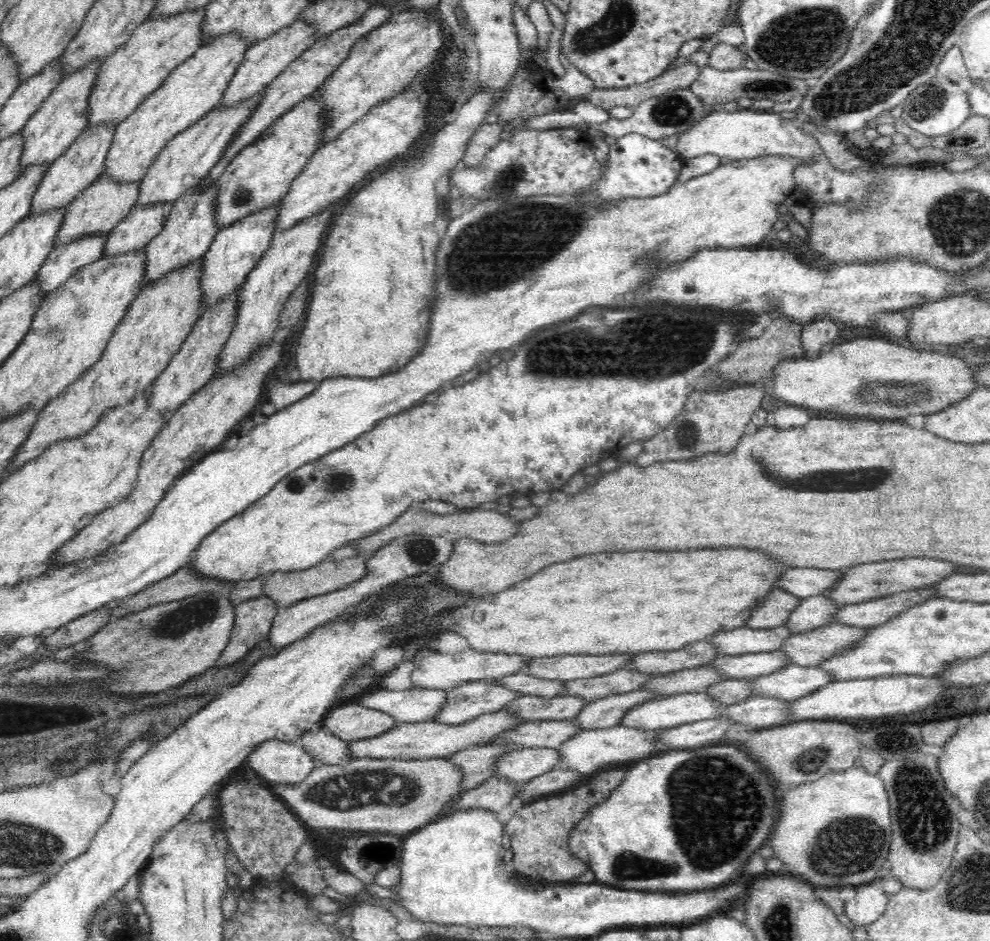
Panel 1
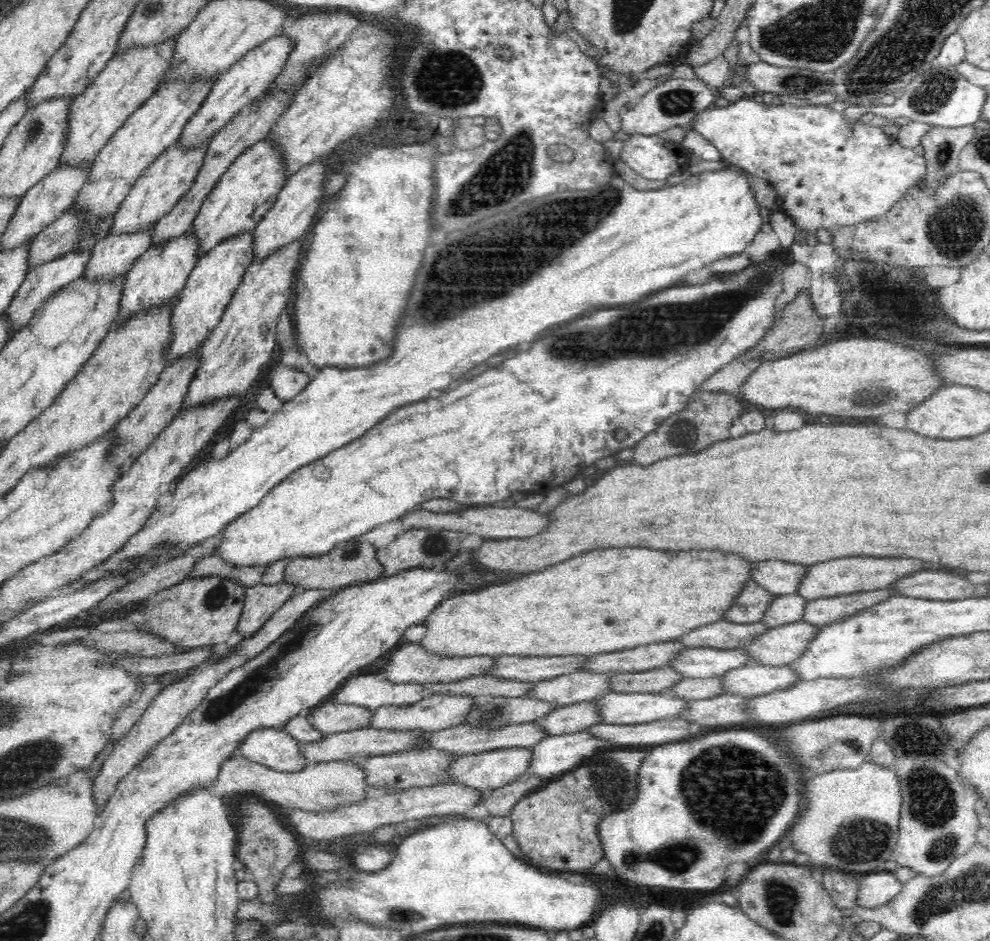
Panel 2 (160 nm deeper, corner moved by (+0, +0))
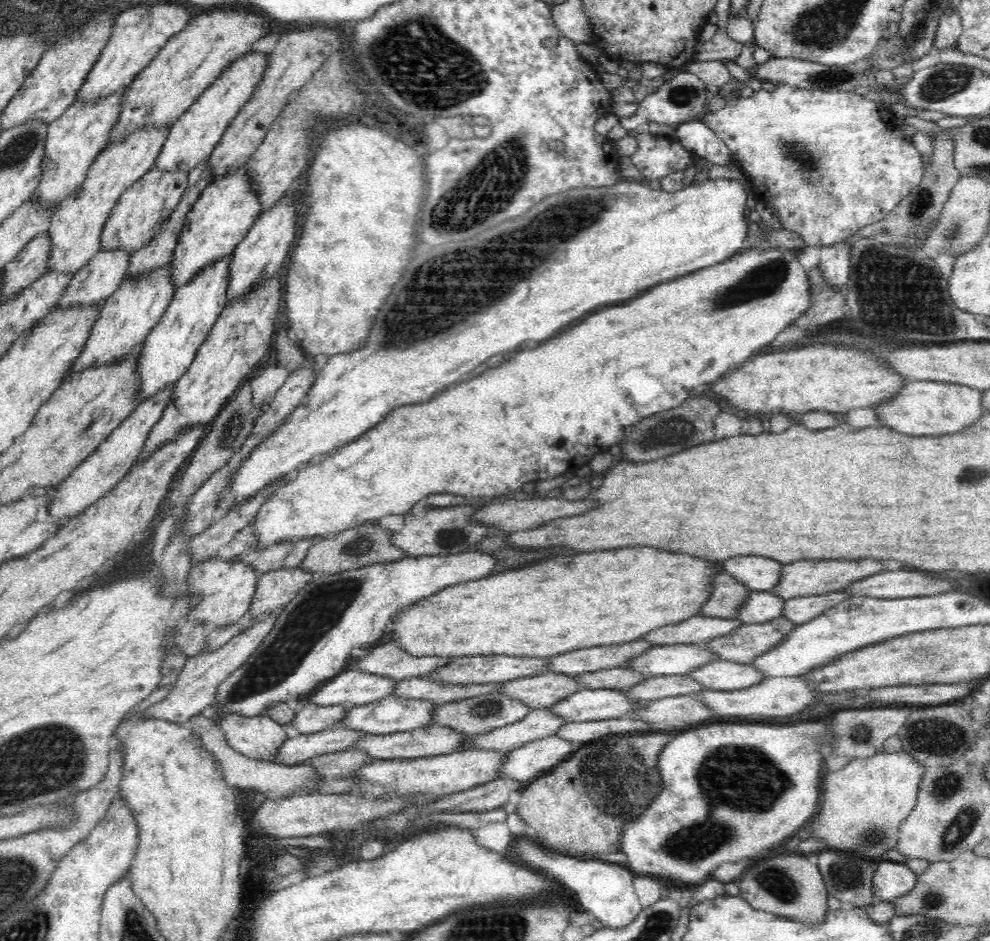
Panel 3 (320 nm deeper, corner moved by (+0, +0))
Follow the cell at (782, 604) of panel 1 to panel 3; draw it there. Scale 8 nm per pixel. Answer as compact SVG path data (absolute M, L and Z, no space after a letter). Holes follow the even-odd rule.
M722 570L714 578L712 598L702 606L701 614L707 617L734 619L740 615L740 608L748 602L753 590L740 580Z

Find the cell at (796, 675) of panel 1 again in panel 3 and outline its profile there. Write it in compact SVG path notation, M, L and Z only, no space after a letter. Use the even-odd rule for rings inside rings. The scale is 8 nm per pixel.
M716 659L692 670L687 676L710 690L742 690L762 682L766 675L750 664Z

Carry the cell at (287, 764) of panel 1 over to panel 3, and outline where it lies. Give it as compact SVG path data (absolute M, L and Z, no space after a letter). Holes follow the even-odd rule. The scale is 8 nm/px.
M232 714L232 716L226 716L224 720L220 720L218 726L223 730L226 742L251 759L276 762L276 756L280 752L279 746L284 746L288 740L283 726L270 718L269 715L258 718L239 718L239 716Z

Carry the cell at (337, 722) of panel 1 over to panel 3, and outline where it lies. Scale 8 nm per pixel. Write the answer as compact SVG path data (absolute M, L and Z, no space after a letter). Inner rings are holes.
M306 703L302 710L295 712L294 718L289 723L283 724L283 728L288 738L330 729L342 720L348 708L346 704L318 706Z

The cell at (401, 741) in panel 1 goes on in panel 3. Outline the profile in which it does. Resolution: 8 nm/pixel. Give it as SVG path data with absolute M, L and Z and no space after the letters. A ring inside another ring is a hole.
M339 724L320 732L299 734L288 738L284 746L279 746L280 752L276 756L276 762L283 765L302 764L314 756L350 749L365 734L366 732L344 728Z

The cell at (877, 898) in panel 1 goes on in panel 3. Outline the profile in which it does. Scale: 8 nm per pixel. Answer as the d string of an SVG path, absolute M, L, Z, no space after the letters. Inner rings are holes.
M896 861L877 863L872 880L872 892L877 901L892 902L915 888L917 875L906 865Z

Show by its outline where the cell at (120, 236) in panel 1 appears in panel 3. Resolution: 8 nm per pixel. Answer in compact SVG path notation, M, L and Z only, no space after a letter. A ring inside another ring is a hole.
M101 250L76 272L57 302L60 310L94 306L112 296L124 281L132 252Z

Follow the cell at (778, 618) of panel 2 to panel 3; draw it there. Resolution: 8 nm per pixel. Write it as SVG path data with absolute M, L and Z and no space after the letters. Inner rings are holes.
M772 591L752 592L748 602L740 608L737 619L746 624L768 623L769 620L784 616L786 599Z

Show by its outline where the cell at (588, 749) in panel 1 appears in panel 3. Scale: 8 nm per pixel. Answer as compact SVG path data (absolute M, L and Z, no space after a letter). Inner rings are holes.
M552 736L528 742L524 746L509 750L510 756L502 766L502 774L520 782L529 783L546 775L559 762L566 760L578 744Z

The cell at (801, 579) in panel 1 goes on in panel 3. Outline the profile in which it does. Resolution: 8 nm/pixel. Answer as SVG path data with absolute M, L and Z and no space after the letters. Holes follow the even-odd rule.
M758 555L739 556L721 563L724 564L722 570L754 592L770 591L778 586L784 572L781 562Z

